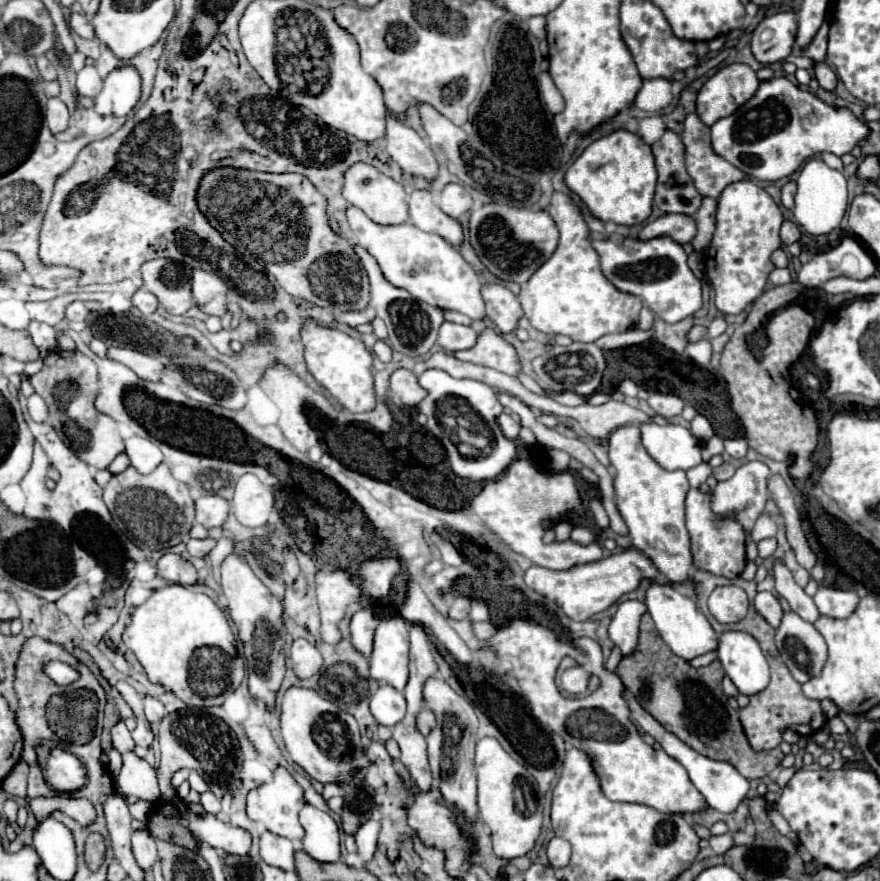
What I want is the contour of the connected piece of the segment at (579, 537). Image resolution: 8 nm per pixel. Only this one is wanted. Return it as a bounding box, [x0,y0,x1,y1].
[570,525,594,545]

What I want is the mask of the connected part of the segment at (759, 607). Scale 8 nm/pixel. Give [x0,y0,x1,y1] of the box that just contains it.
[754,591,782,627]

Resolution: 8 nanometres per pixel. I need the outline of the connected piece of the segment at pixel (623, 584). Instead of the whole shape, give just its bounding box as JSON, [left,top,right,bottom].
[524,547,660,621]

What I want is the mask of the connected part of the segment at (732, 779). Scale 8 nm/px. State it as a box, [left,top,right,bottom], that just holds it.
[622,687,750,813]

